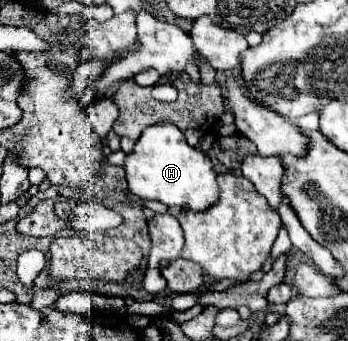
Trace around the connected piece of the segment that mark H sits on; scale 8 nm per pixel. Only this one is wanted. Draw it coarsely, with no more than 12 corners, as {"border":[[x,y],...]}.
{"border":[[168,121],[144,129],[124,171],[130,191],[208,209],[216,173]]}

